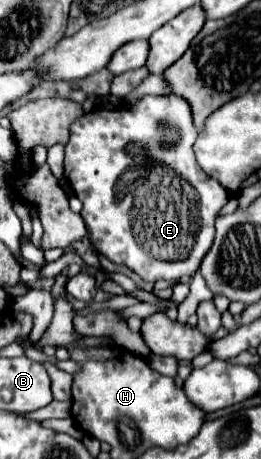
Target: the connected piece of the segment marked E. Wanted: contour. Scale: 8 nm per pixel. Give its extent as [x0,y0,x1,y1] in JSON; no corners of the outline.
[65,95,229,283]

